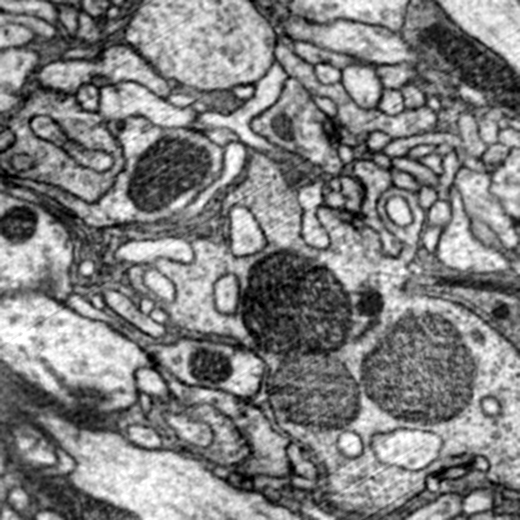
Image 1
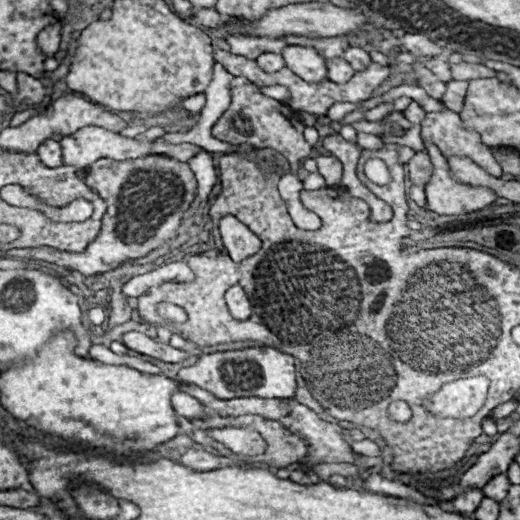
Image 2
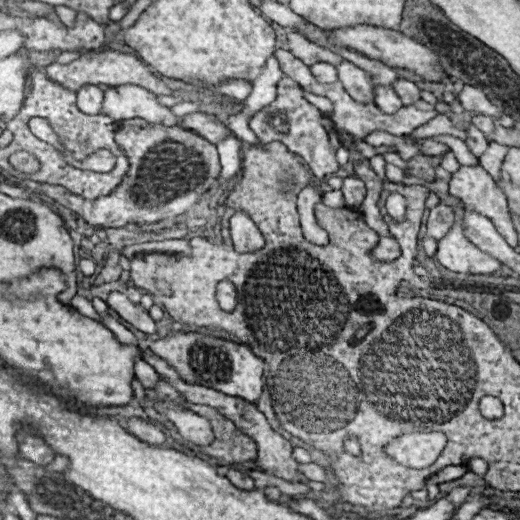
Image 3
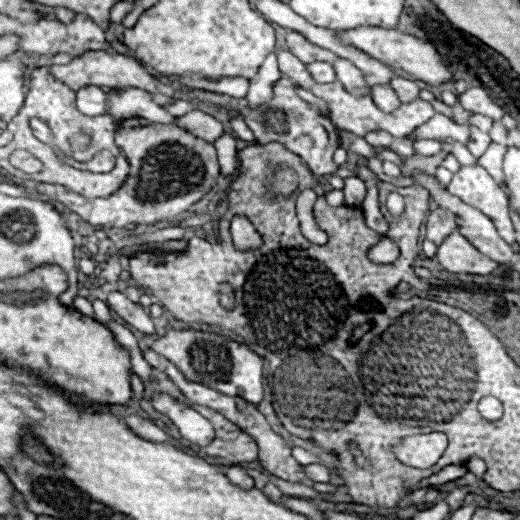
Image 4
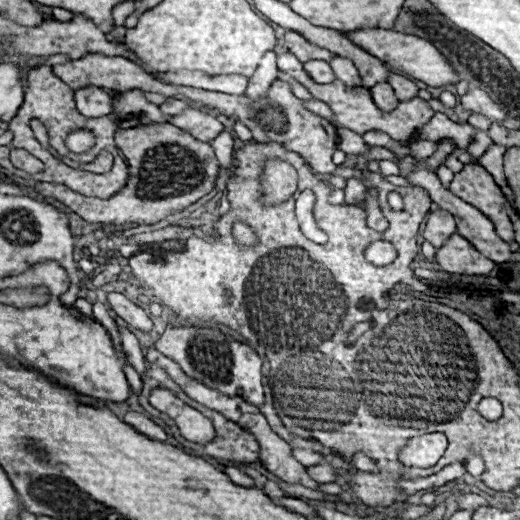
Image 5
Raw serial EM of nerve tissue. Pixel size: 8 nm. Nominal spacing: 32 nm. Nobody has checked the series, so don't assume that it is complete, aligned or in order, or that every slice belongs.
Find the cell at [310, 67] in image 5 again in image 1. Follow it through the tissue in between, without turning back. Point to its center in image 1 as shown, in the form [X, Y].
[327, 74]

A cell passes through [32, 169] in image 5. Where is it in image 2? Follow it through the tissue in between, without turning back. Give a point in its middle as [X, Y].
[6, 234]

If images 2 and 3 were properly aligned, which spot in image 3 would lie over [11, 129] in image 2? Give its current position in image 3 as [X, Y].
[58, 64]

